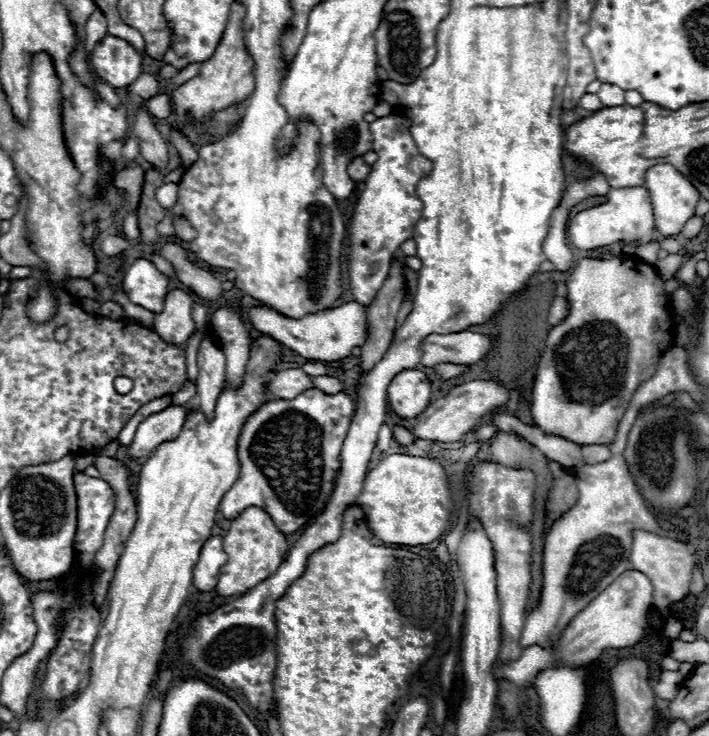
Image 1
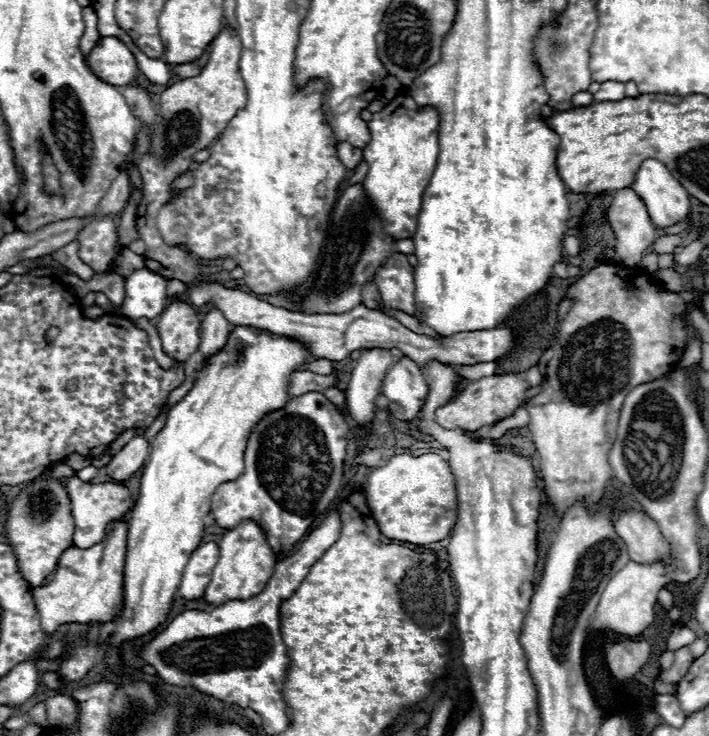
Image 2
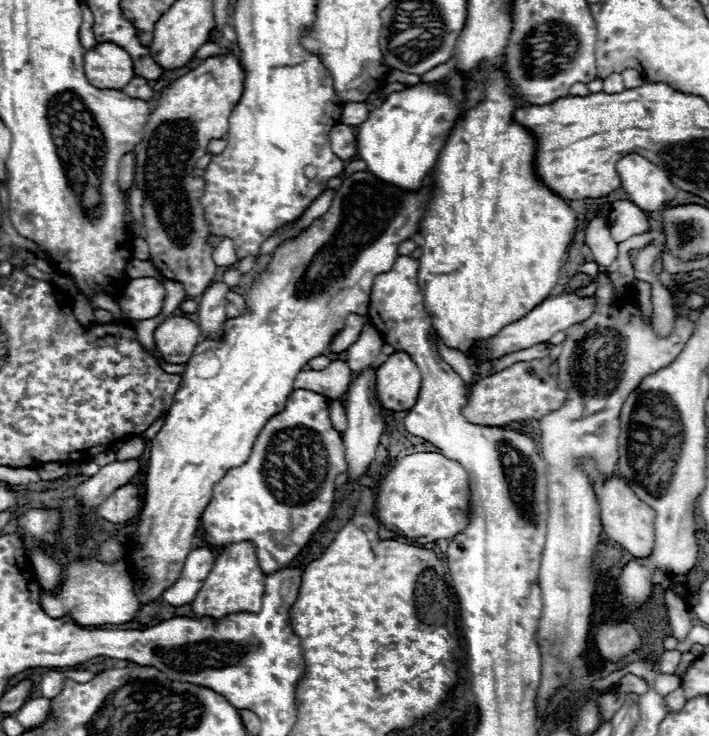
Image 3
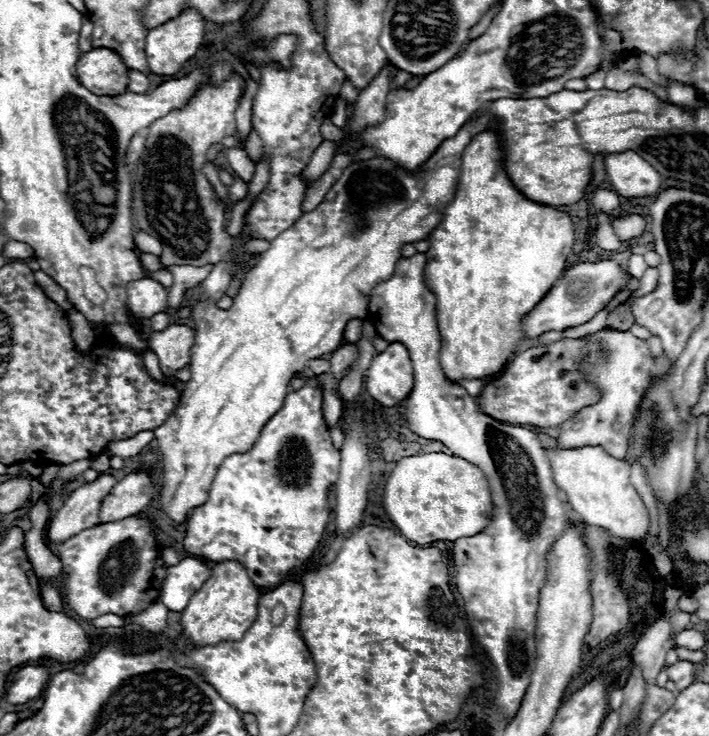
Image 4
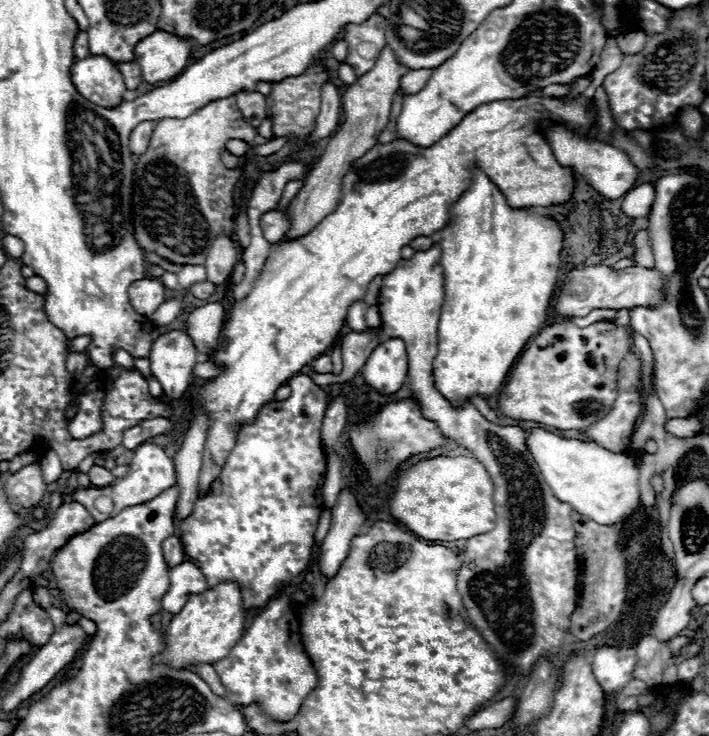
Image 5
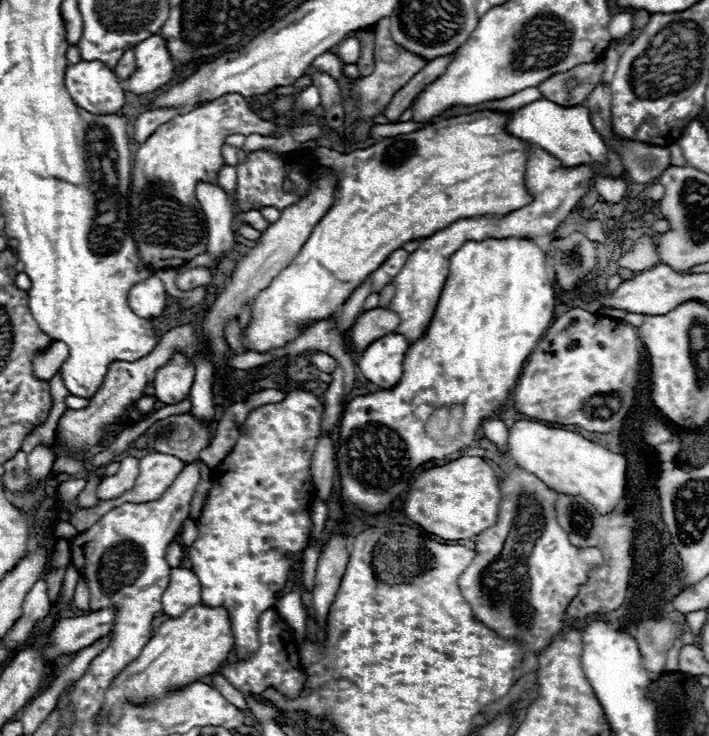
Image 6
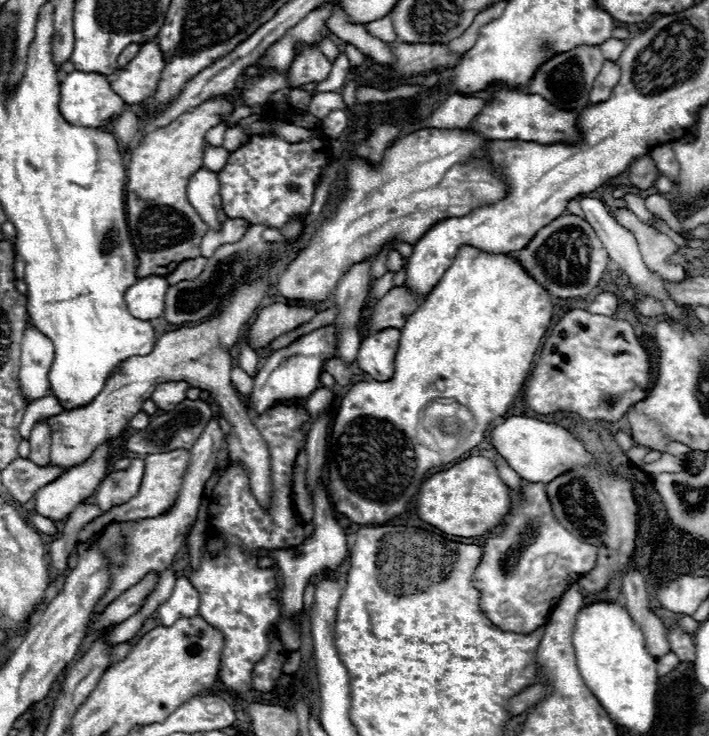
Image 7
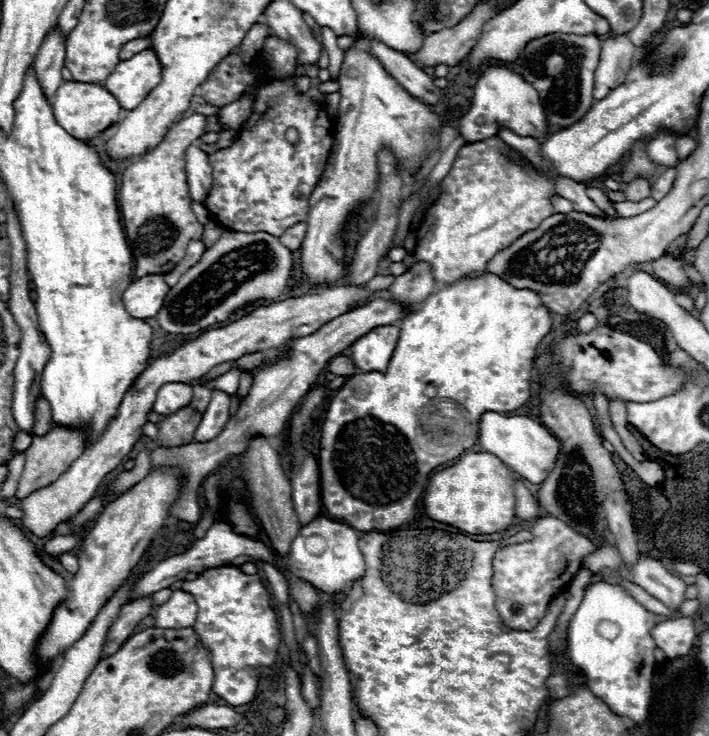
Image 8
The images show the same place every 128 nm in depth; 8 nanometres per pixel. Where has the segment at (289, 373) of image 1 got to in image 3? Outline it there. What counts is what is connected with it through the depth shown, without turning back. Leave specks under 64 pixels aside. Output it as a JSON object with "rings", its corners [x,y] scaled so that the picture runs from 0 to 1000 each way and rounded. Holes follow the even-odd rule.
{"rings":[[[471,489],[457,503],[426,503],[417,516],[415,527],[434,527],[440,533],[451,533],[463,541],[482,541],[496,519],[496,505],[488,492]]]}

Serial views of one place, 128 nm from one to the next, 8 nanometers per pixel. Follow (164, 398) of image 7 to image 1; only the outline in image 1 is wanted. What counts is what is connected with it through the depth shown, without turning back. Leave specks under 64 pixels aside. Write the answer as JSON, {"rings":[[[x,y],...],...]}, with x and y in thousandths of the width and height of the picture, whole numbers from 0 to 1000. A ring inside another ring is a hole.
{"rings":[[[254,391],[240,394],[231,421],[217,427],[217,451],[237,467],[257,467],[274,454],[271,402]]]}

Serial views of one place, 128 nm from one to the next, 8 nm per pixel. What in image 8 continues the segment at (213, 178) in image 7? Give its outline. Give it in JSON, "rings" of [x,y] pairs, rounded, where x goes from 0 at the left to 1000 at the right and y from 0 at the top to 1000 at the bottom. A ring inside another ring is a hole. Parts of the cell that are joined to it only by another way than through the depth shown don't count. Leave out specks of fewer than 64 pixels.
{"rings":[[[268,198],[262,207],[262,239],[268,269],[288,280],[299,255],[299,226],[293,220],[293,209],[276,198]]]}

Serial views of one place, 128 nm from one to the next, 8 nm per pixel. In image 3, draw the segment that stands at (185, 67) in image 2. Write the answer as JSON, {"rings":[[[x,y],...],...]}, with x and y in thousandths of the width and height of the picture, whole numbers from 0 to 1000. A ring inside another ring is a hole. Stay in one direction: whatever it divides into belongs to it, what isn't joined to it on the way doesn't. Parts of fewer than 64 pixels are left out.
{"rings":[[[292,57],[282,64],[274,79],[289,82],[293,77],[317,73],[319,71],[322,71],[322,65],[310,64],[306,58]]]}

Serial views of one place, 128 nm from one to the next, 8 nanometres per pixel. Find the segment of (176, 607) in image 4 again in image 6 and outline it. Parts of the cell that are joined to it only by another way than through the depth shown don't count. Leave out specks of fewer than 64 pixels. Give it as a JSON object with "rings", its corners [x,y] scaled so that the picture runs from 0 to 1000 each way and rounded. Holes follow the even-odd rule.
{"rings":[[[243,772],[240,796],[228,810],[228,832],[240,840],[257,837],[271,821],[279,821],[285,813],[285,796],[279,783],[268,772]]]}

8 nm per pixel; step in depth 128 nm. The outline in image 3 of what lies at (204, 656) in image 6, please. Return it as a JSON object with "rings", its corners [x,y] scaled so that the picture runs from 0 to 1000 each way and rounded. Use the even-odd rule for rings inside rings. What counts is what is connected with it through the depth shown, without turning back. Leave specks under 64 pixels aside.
{"rings":[[[333,736],[322,739],[307,750],[305,766],[296,774],[288,796],[282,799],[279,810],[271,818],[271,829],[276,837],[319,837],[322,832],[364,832],[367,815],[372,807],[372,777],[364,766],[361,745],[355,736]]]}

